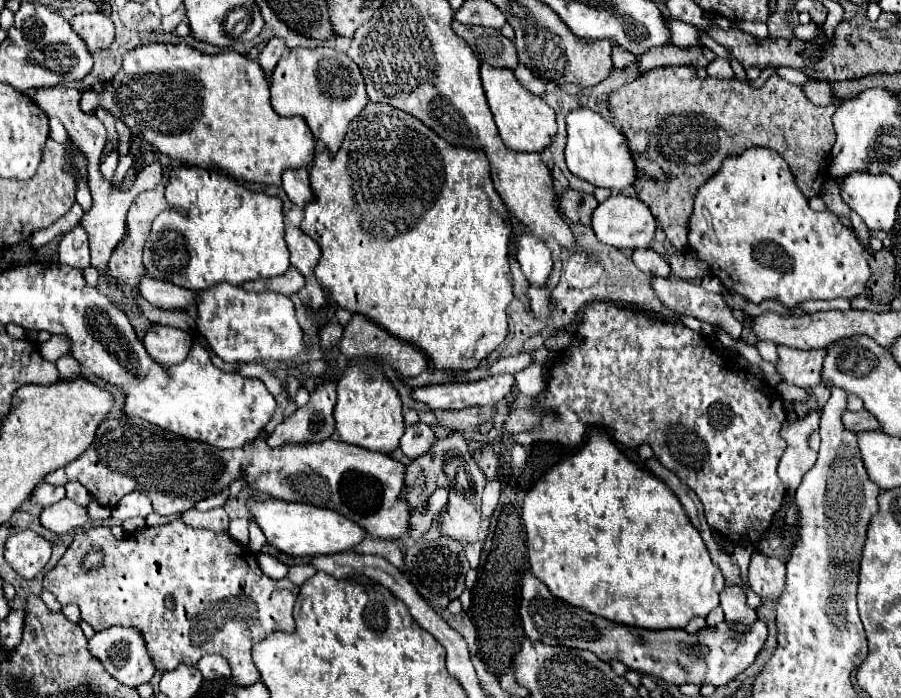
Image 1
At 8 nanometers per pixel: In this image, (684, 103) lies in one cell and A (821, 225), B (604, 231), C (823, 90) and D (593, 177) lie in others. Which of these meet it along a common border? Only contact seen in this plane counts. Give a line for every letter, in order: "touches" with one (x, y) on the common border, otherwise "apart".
A: touches (740, 155)
B: touches (649, 210)
C: touches (813, 102)
D: touches (629, 152)

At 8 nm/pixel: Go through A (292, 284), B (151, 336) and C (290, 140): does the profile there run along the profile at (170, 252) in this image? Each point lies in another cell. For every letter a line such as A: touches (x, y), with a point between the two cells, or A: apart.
A: touches (266, 277)
B: apart
C: touches (212, 169)

